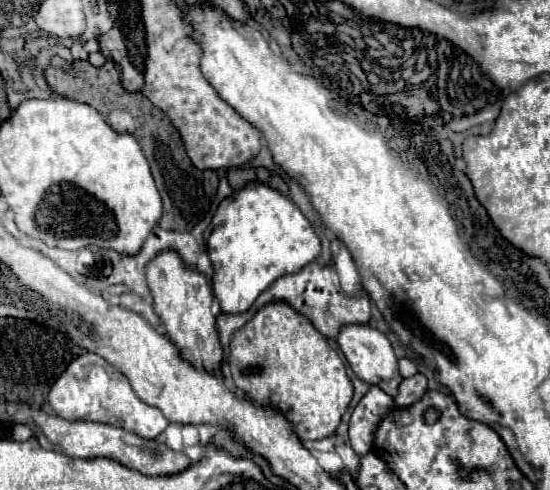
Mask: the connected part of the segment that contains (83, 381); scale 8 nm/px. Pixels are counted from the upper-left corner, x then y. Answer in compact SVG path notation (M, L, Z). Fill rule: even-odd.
M82 353L70 363L62 377L52 385L48 393L48 403L56 411L56 415L66 421L108 423L136 433L144 439L154 439L168 427L168 419L162 415L162 411L142 403L132 391L126 375L122 375L116 367L94 353Z

